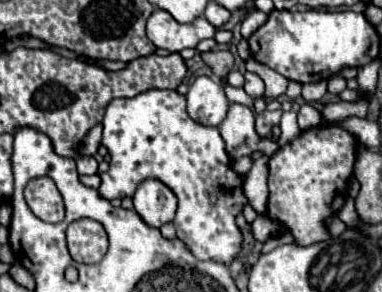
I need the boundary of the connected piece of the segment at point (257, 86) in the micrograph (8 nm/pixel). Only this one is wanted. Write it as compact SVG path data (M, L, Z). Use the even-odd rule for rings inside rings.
M245 72L245 86L243 90L251 96L251 98L261 98L265 94L265 84L263 80L257 76L257 74L251 74L251 72Z

